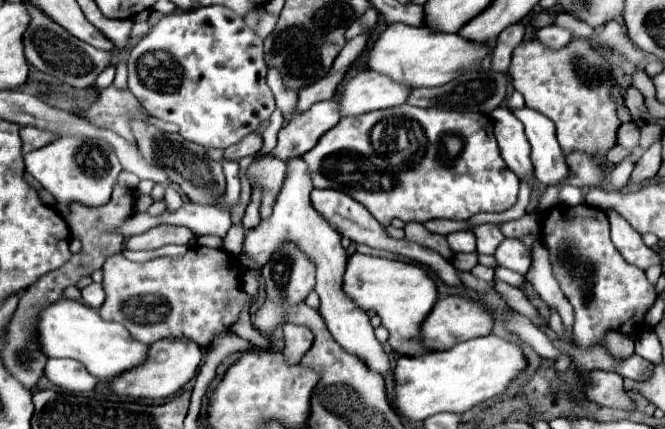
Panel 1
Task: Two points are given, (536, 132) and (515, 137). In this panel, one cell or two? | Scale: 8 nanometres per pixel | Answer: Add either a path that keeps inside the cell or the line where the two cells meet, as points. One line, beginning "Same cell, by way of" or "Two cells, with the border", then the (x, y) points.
Two cells, with the border (511, 110), (515, 118), (518, 118), (523, 123), (524, 131), (530, 144), (530, 159), (534, 175), (538, 180), (539, 186)

